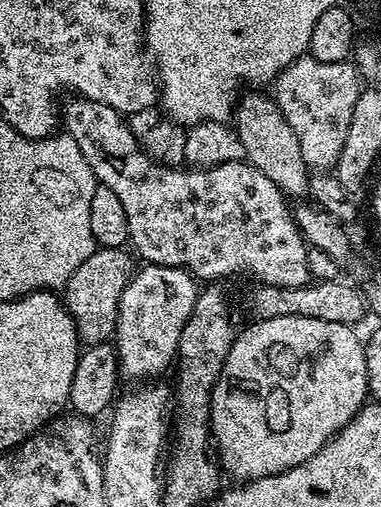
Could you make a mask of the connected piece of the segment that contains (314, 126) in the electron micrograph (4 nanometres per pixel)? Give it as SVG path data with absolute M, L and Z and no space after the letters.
M309 56L297 58L291 66L285 66L272 83L272 97L278 103L284 120L288 120L292 132L296 132L296 141L300 143L300 152L306 165L314 172L330 172L337 167L340 152L344 152L344 140L348 140L348 128L352 124L352 108L360 93L360 75L353 61L324 64Z

